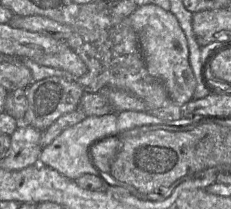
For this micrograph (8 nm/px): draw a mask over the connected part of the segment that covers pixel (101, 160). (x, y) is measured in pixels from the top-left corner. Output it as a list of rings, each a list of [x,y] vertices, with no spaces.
[[[167,124],[142,125],[139,127],[134,127],[134,128],[125,130],[125,131],[121,131],[116,135],[109,136],[109,137],[106,137],[102,140],[99,140],[96,143],[94,143],[90,148],[91,160],[99,171],[103,171],[105,173],[110,173],[111,164],[114,161],[114,159],[115,159],[119,149],[120,149],[120,145],[125,138],[141,135],[143,133],[147,133],[150,131],[155,131],[155,130],[160,130],[160,129],[167,130],[168,126],[172,126],[172,125],[167,125]]]

